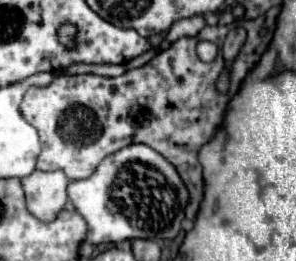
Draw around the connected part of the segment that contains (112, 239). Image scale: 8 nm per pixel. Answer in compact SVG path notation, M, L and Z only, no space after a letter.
M132 143L112 155L108 155L96 171L88 179L78 179L68 183L68 199L76 207L76 211L84 217L88 231L86 243L100 245L100 243L120 243L126 239L152 239L156 235L170 235L174 239L180 231L180 221L184 219L184 205L188 203L188 191L178 177L178 171L154 149L142 143Z

